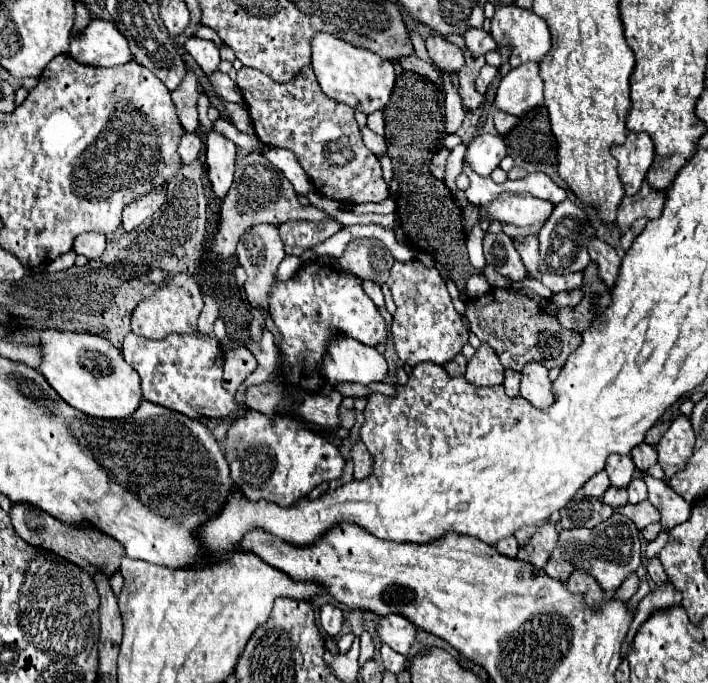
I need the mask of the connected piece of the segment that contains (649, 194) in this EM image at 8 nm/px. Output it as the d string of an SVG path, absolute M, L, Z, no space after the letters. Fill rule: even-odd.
M644 183L636 195L624 197L618 207L616 223L620 227L620 233L626 233L632 227L632 223L640 217L646 217L646 219L660 217L662 207L664 207L664 195Z

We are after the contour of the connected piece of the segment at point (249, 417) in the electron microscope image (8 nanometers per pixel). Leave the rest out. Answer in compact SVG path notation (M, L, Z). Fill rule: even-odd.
M248 409L244 417L238 417L228 429L224 453L230 465L230 477L250 501L266 499L280 507L290 507L322 481L338 479L344 469L338 447L306 427L300 419L268 419L252 409Z

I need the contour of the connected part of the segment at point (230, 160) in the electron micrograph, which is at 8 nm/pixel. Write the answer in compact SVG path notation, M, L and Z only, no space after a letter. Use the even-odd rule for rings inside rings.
M216 131L208 133L208 137L206 137L206 165L208 165L208 179L212 183L214 197L222 201L228 195L228 187L234 181L236 145Z

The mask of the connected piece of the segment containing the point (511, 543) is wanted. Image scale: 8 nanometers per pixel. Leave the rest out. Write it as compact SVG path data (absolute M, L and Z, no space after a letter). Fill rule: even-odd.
M506 537L506 539L500 539L500 541L496 543L496 549L498 549L502 555L506 555L506 557L516 557L516 553L518 553L518 543L516 543L514 537Z

